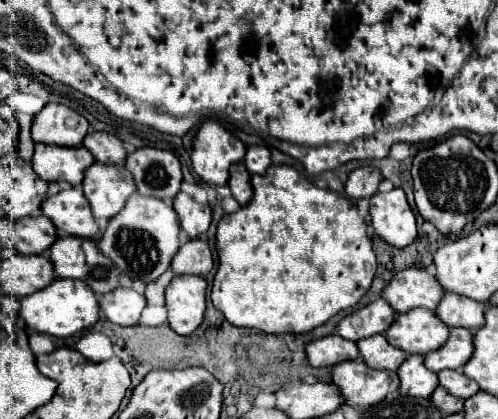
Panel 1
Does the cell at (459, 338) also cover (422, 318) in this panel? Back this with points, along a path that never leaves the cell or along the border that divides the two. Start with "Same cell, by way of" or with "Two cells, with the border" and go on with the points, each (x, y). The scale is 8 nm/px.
Two cells, with the border (424, 356), (426, 356), (426, 353), (430, 353), (430, 351), (439, 349), (448, 341), (451, 328)

